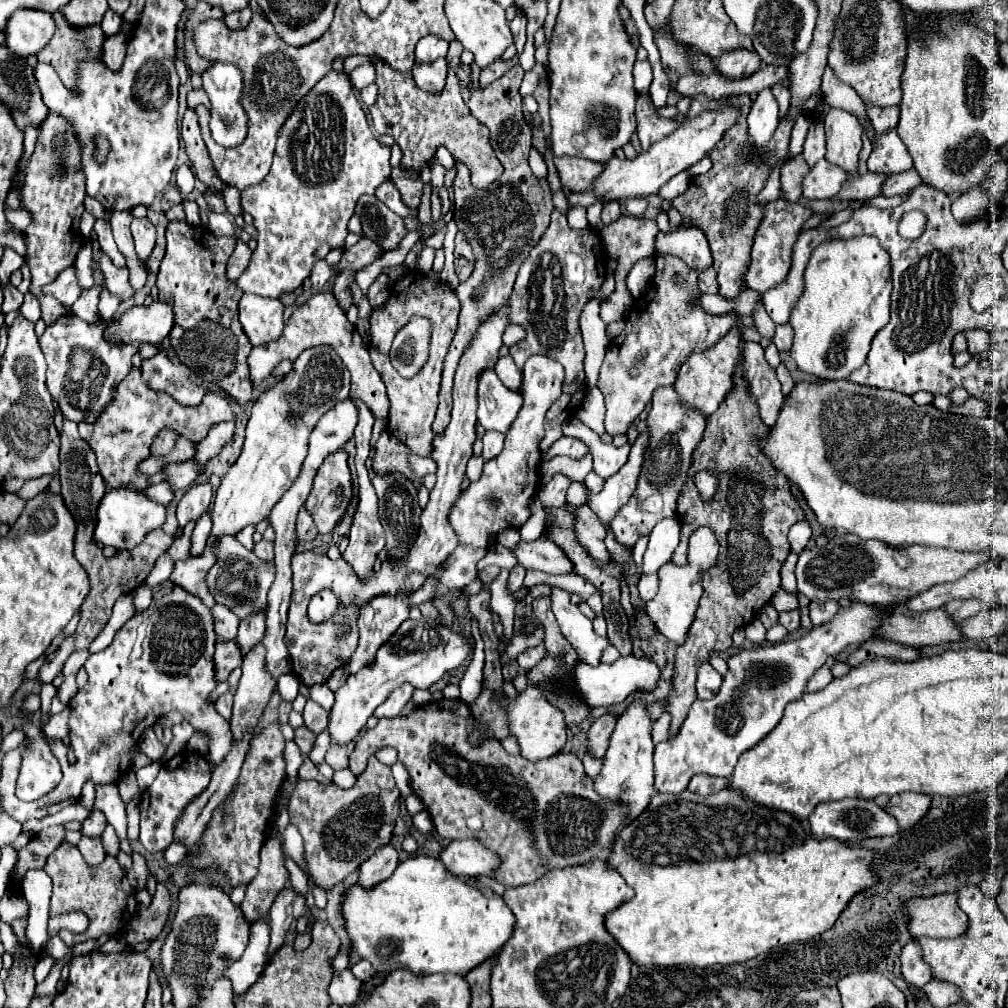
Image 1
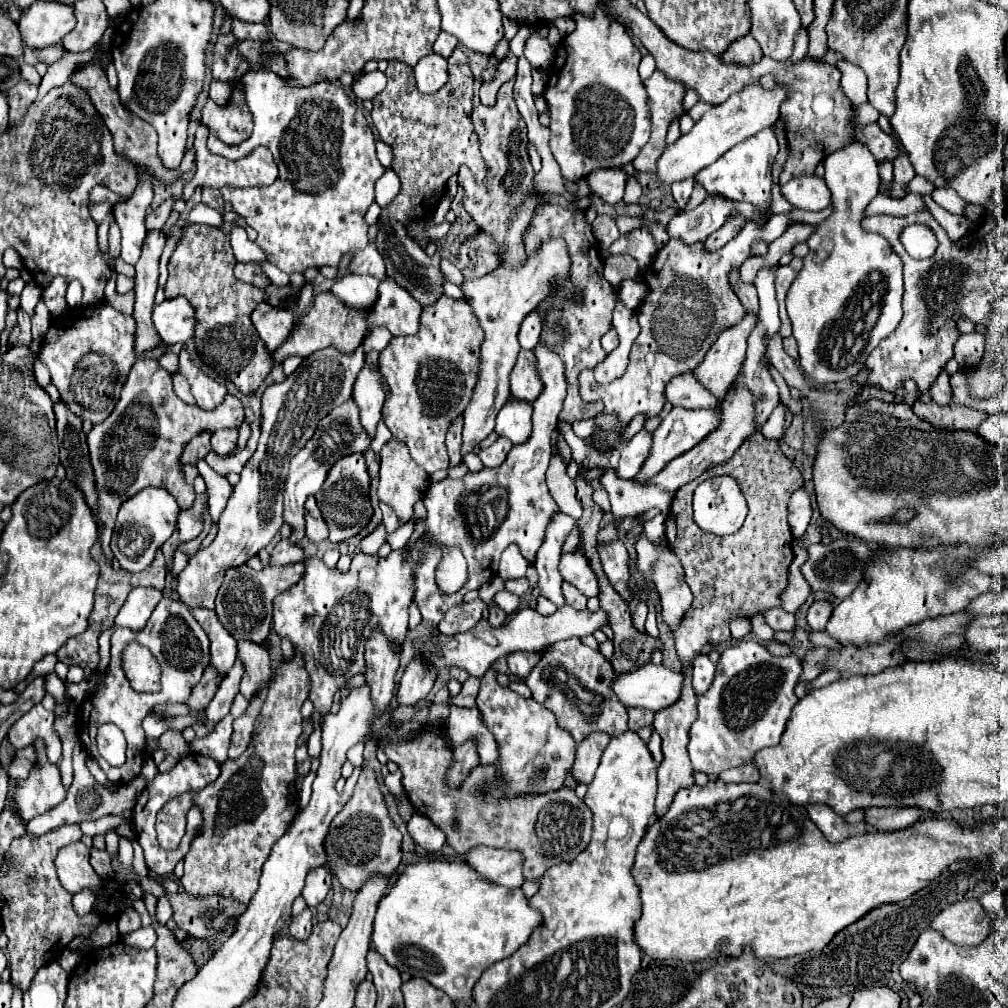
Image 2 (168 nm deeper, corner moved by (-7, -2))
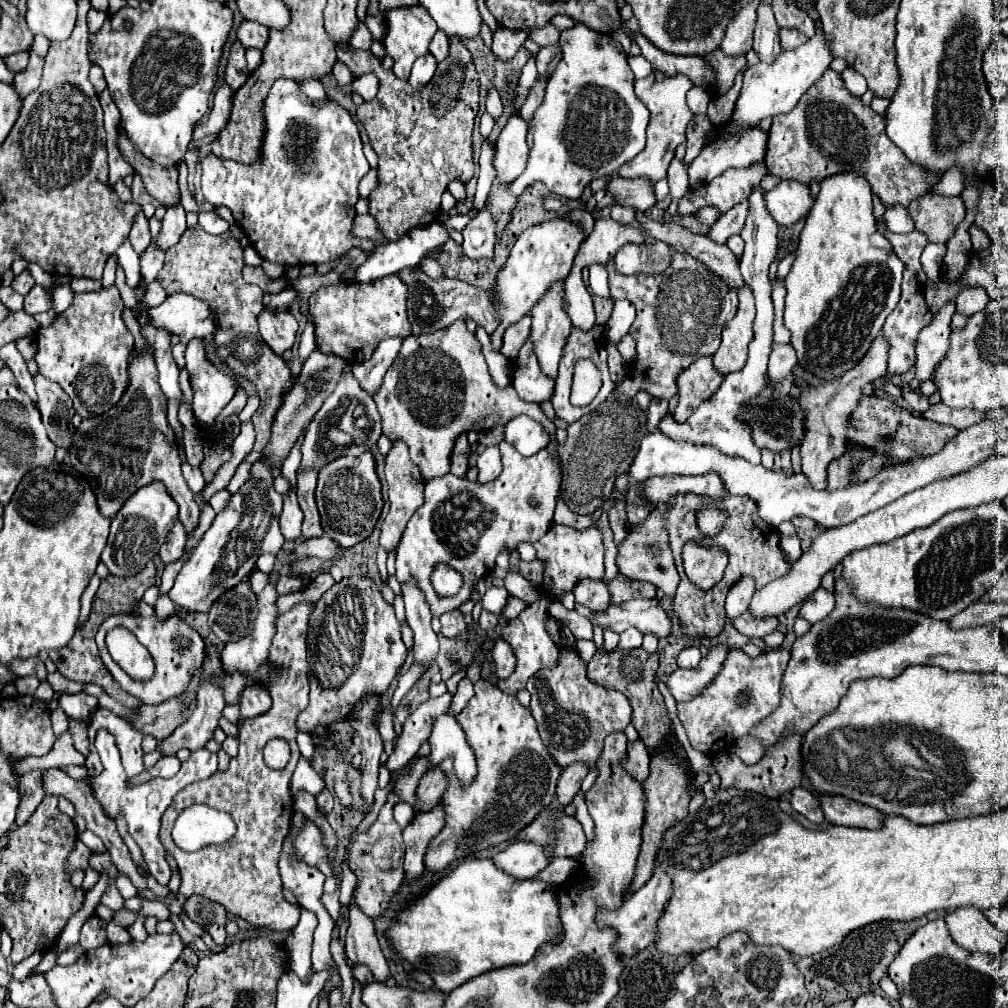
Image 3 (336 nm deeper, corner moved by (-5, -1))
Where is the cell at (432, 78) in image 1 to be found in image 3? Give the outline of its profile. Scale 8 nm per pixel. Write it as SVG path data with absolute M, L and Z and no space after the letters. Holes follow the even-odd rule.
M430 53L428 55L422 55L422 57L418 57L414 61L412 71L410 71L410 77L408 77L408 83L414 89L422 89L434 77L434 71L436 71L436 59Z

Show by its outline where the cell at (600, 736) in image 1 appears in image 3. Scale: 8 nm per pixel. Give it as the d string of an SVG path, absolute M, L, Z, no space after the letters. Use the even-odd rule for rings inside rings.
M572 763L562 771L556 787L556 797L562 807L566 807L576 797L586 773L588 773L588 767L584 763Z

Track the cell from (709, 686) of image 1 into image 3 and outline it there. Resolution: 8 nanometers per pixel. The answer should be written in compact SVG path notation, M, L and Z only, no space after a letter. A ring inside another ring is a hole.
M684 647L676 657L676 665L680 669L692 669L700 663L700 659L702 659L702 655L700 655L698 647Z

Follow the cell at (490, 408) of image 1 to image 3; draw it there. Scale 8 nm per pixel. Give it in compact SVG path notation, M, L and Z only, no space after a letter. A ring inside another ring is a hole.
M520 415L516 419L512 419L506 427L504 427L504 439L508 443L512 443L524 457L530 457L532 453L538 453L542 449L546 449L550 445L550 435L544 431L544 427L526 417L526 415Z

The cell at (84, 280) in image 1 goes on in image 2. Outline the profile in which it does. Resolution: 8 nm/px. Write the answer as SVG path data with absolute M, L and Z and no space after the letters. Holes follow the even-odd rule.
M72 280L72 282L68 284L66 302L68 302L68 306L72 306L72 308L78 308L78 306L82 304L82 284L80 284L80 282Z

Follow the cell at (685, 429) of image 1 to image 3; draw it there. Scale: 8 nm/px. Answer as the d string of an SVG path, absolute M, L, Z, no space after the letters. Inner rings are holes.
M710 355L698 357L678 377L680 403L674 411L674 419L686 421L702 401L710 399L710 395L714 395L718 391L718 385L722 381L724 381L724 375L720 371L716 371L712 357Z

